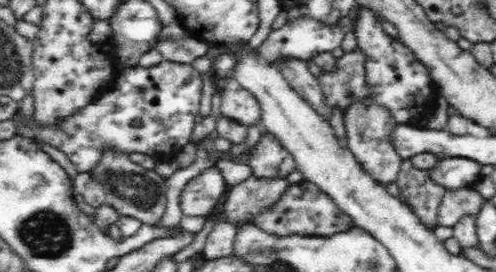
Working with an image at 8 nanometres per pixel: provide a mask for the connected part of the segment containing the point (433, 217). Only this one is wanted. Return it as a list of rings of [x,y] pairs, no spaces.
[[[409,158],[402,159],[395,181],[409,210],[430,229],[439,226],[439,206],[448,188],[435,181],[429,169],[413,166]]]

